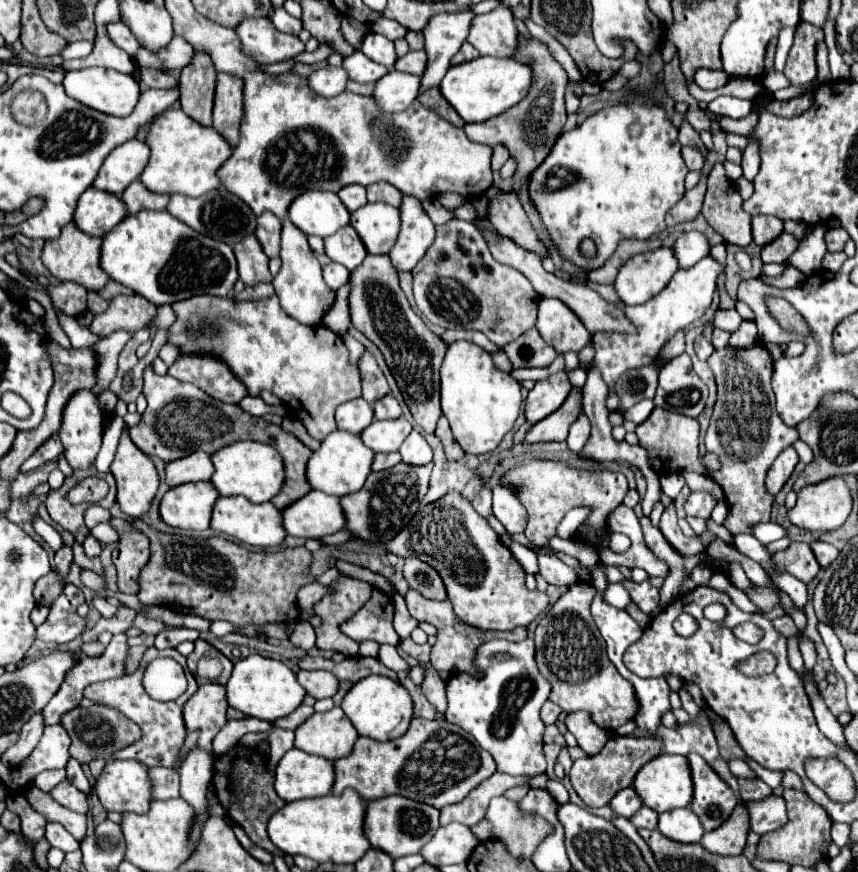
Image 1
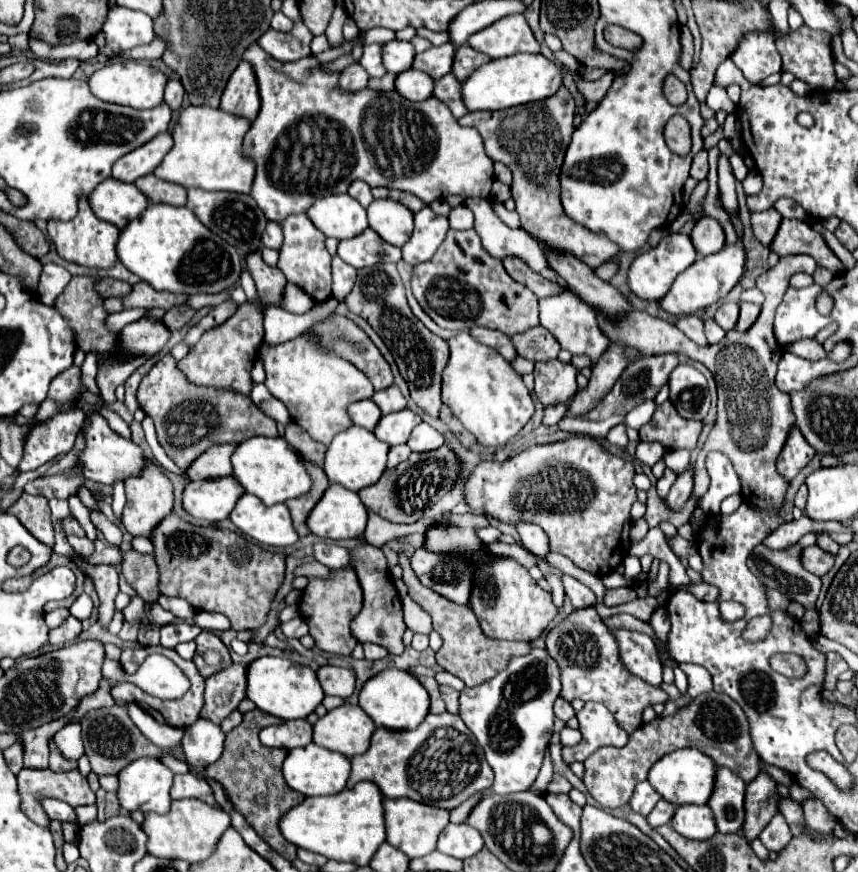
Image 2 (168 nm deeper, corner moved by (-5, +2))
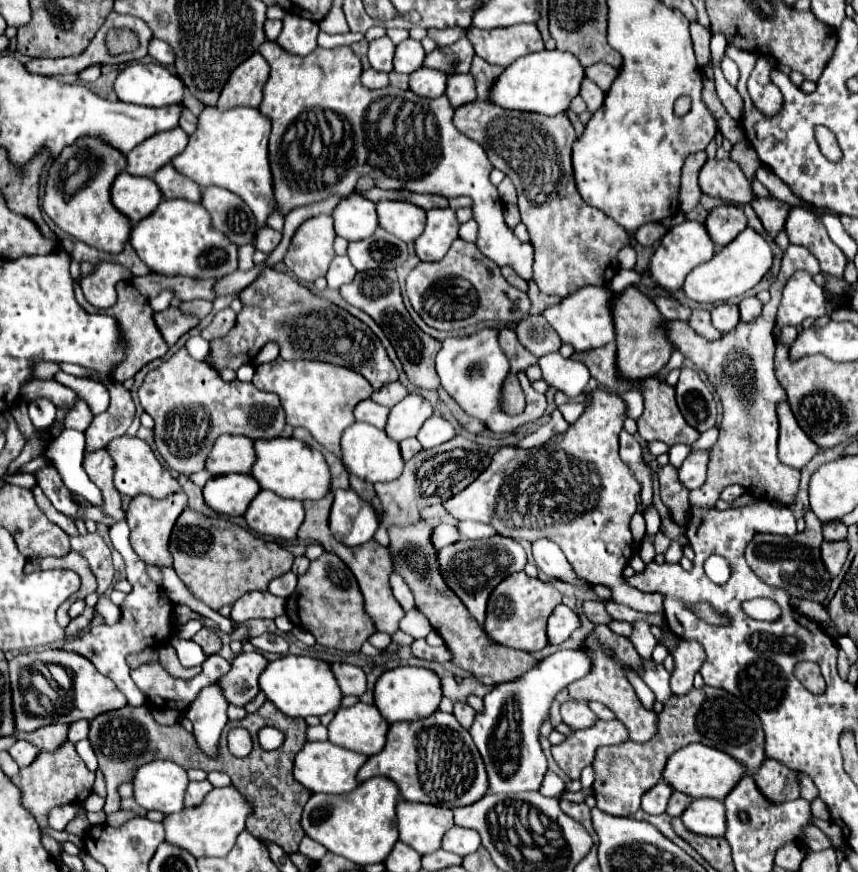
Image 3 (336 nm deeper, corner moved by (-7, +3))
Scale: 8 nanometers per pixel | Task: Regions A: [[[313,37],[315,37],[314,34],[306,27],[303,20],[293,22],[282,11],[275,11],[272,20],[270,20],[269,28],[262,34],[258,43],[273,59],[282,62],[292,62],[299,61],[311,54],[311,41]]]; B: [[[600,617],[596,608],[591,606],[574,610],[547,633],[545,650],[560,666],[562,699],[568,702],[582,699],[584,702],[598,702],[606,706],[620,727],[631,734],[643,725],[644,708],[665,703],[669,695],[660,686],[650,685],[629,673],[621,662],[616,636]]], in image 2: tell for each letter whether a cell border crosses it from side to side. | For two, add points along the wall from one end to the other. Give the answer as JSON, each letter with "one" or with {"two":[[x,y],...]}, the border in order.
{"A":{"two":[[293,22],[286,32],[269,28]]},"B":"one"}

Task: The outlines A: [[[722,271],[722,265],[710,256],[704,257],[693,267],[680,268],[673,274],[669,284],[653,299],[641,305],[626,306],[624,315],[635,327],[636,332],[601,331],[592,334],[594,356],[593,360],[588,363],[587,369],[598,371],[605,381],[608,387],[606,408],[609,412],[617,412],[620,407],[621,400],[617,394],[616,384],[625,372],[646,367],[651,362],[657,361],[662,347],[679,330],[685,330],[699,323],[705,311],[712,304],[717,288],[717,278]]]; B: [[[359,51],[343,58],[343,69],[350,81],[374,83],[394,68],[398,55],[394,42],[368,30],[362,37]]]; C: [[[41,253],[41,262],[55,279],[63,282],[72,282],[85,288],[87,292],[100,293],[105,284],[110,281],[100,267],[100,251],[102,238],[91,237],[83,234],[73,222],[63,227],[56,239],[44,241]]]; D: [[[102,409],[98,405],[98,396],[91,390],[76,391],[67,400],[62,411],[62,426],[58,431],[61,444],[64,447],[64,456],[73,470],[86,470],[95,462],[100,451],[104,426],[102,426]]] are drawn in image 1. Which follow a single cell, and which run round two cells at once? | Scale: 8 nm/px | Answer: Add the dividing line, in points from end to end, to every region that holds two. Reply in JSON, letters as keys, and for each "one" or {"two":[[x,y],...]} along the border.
{"A":"one","B":{"two":[[359,50],[374,61],[389,70]]},"C":"one","D":"one"}

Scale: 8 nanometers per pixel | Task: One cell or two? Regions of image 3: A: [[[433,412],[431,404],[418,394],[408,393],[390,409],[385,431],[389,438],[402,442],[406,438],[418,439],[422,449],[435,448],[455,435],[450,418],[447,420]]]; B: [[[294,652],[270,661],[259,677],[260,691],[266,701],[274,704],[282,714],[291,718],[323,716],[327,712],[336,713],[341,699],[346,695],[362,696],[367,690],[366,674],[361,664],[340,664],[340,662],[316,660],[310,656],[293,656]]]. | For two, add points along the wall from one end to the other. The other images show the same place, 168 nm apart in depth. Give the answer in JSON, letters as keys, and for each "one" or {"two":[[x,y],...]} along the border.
{"A":{"two":[[433,415],[419,427],[415,436]]},"B":{"two":[[331,662],[330,671],[343,695]]}}

